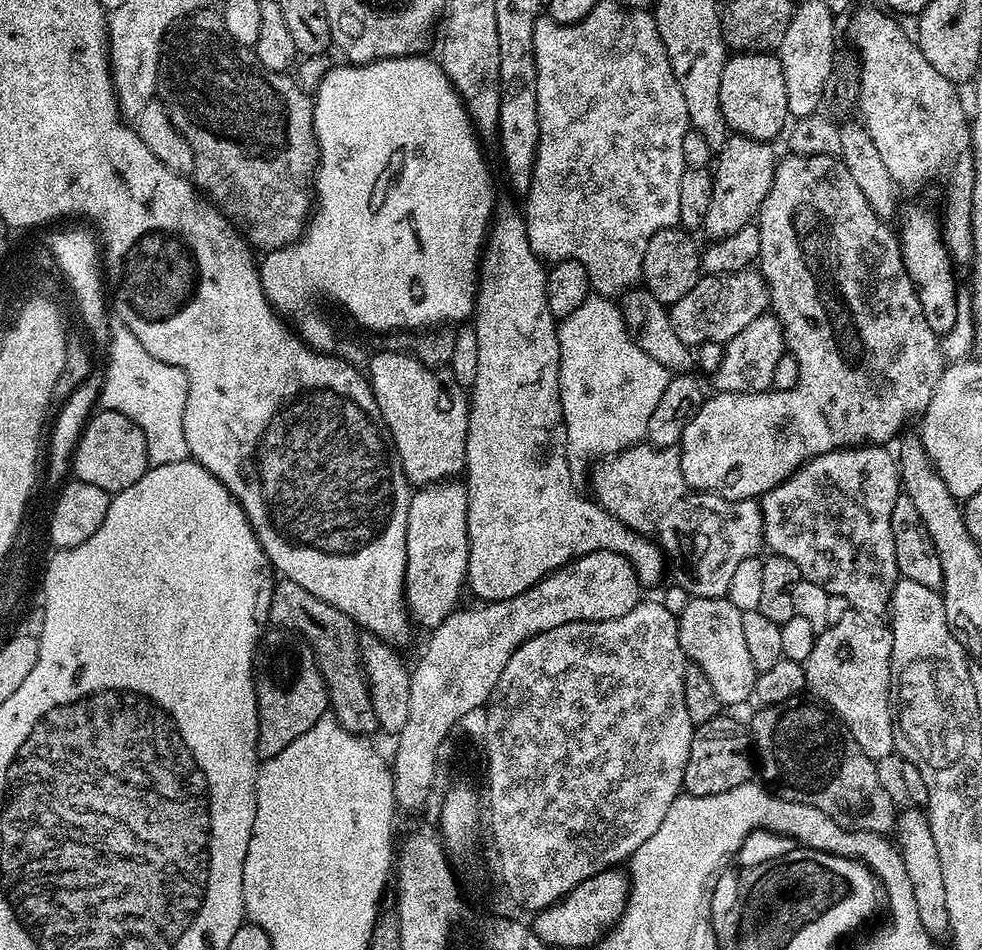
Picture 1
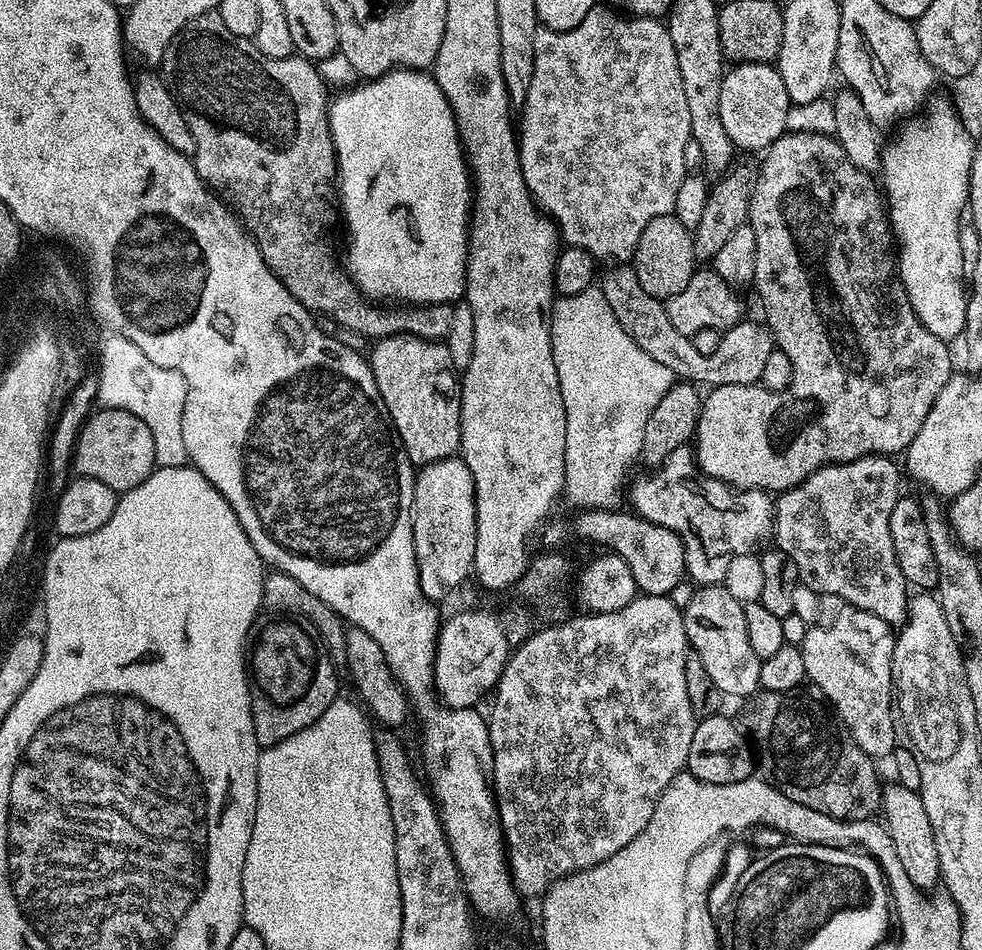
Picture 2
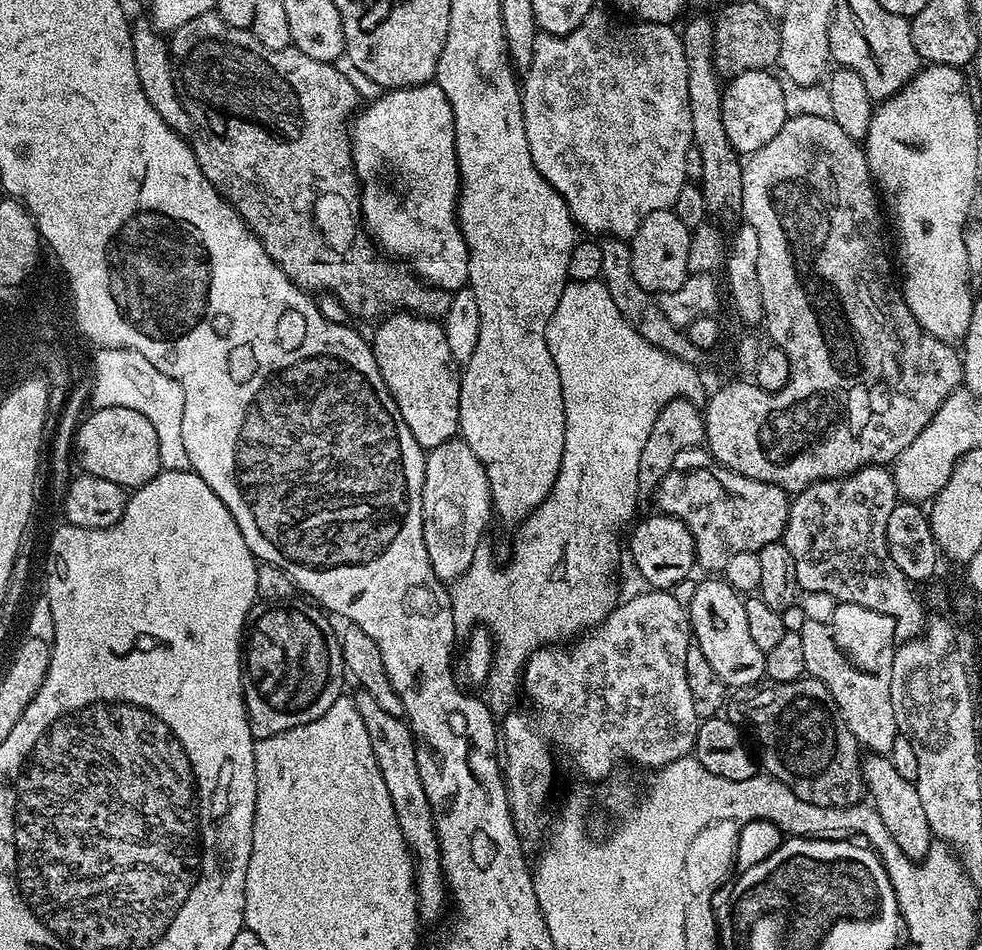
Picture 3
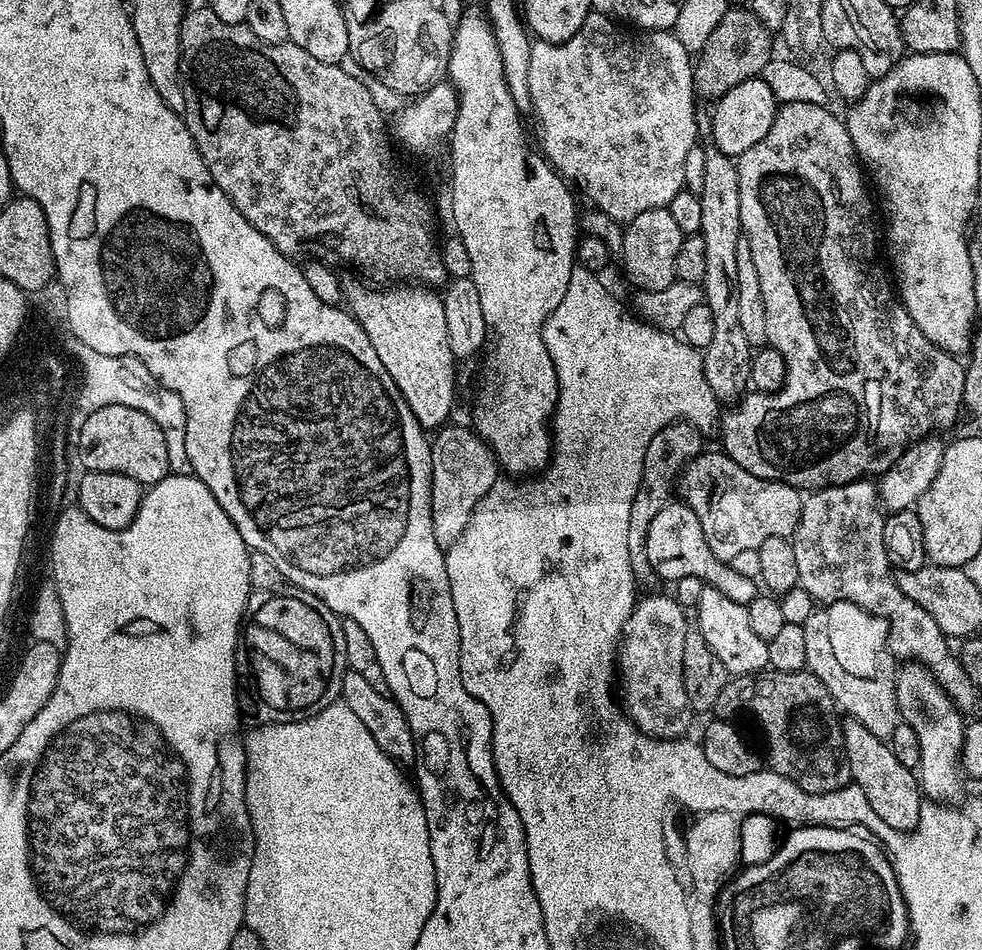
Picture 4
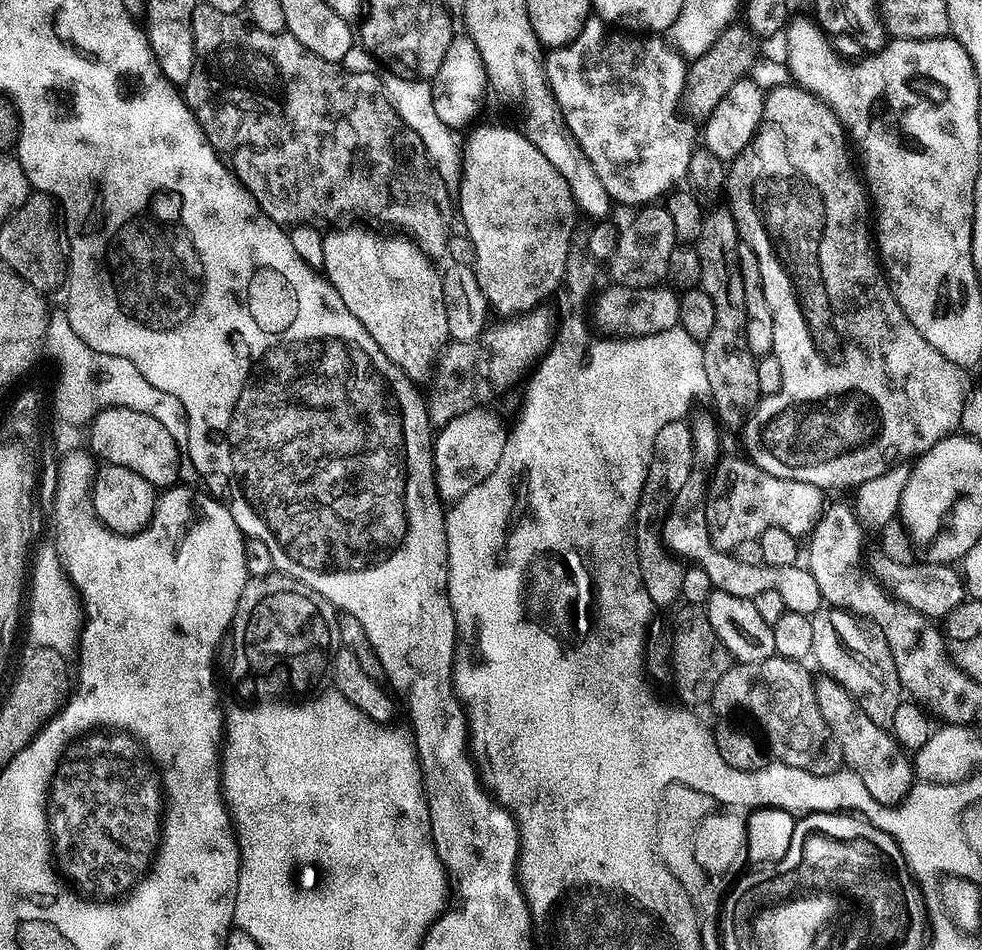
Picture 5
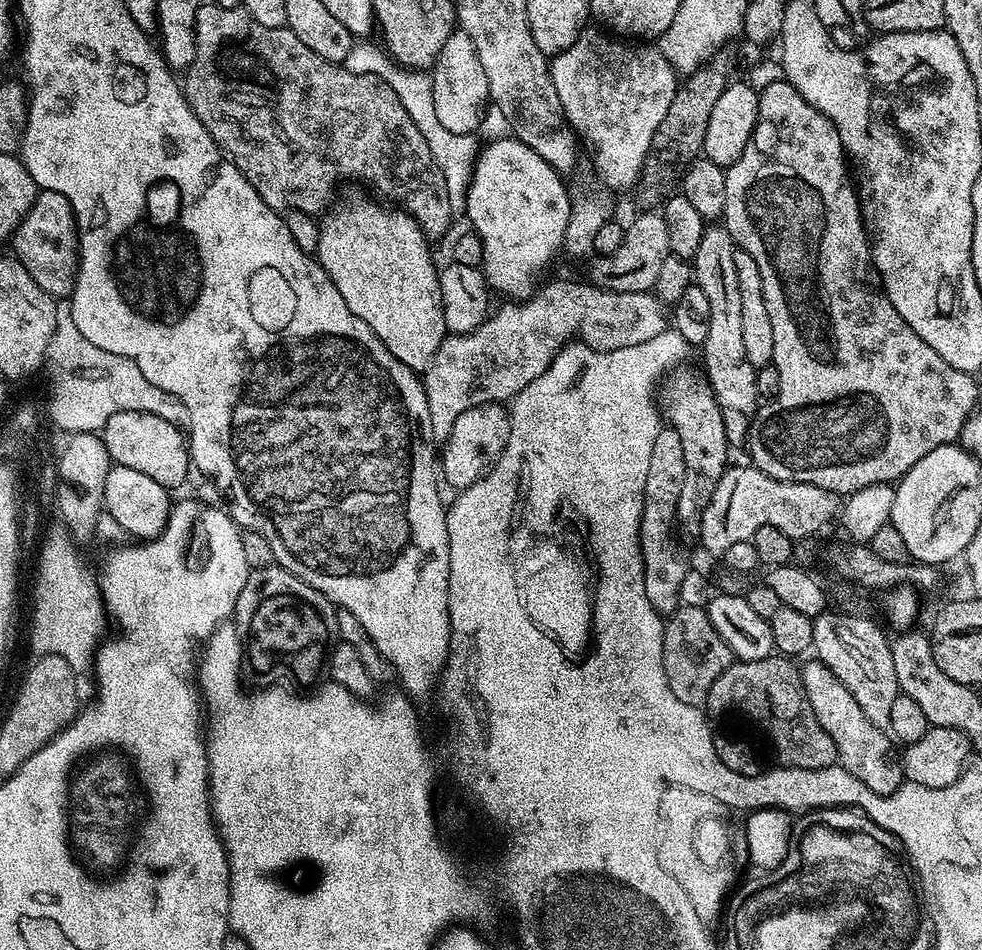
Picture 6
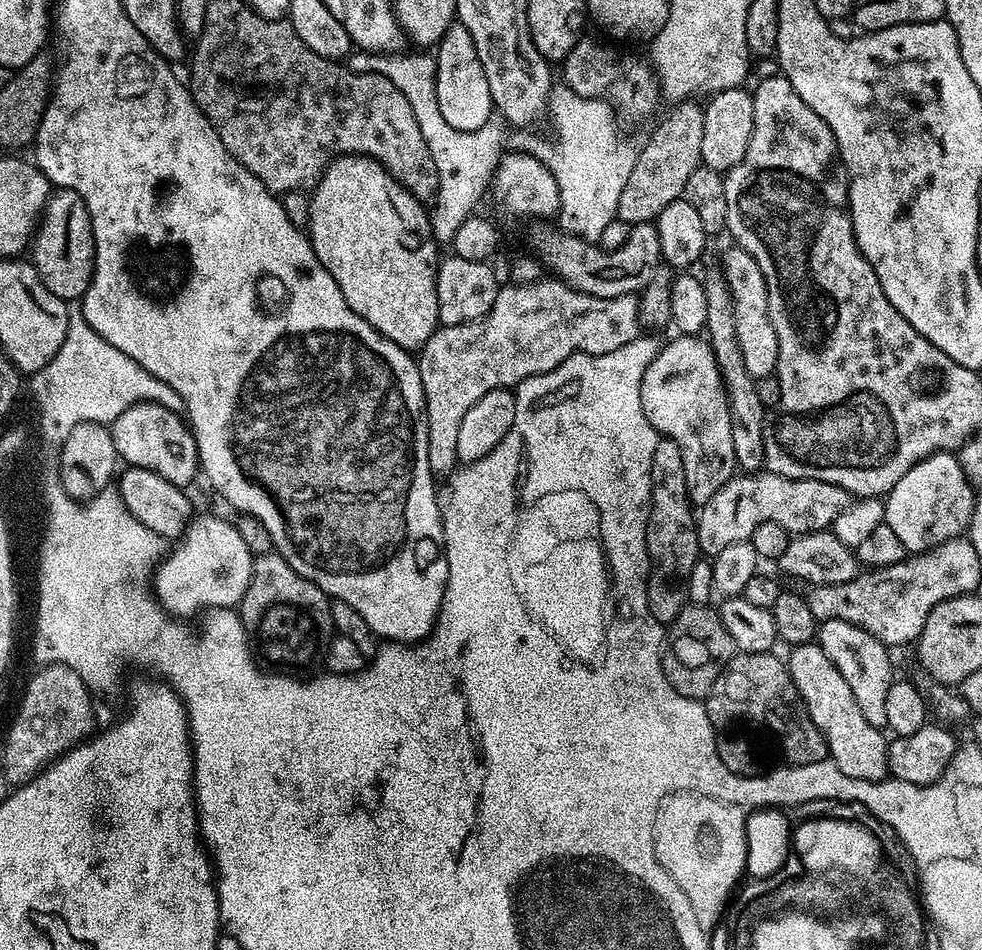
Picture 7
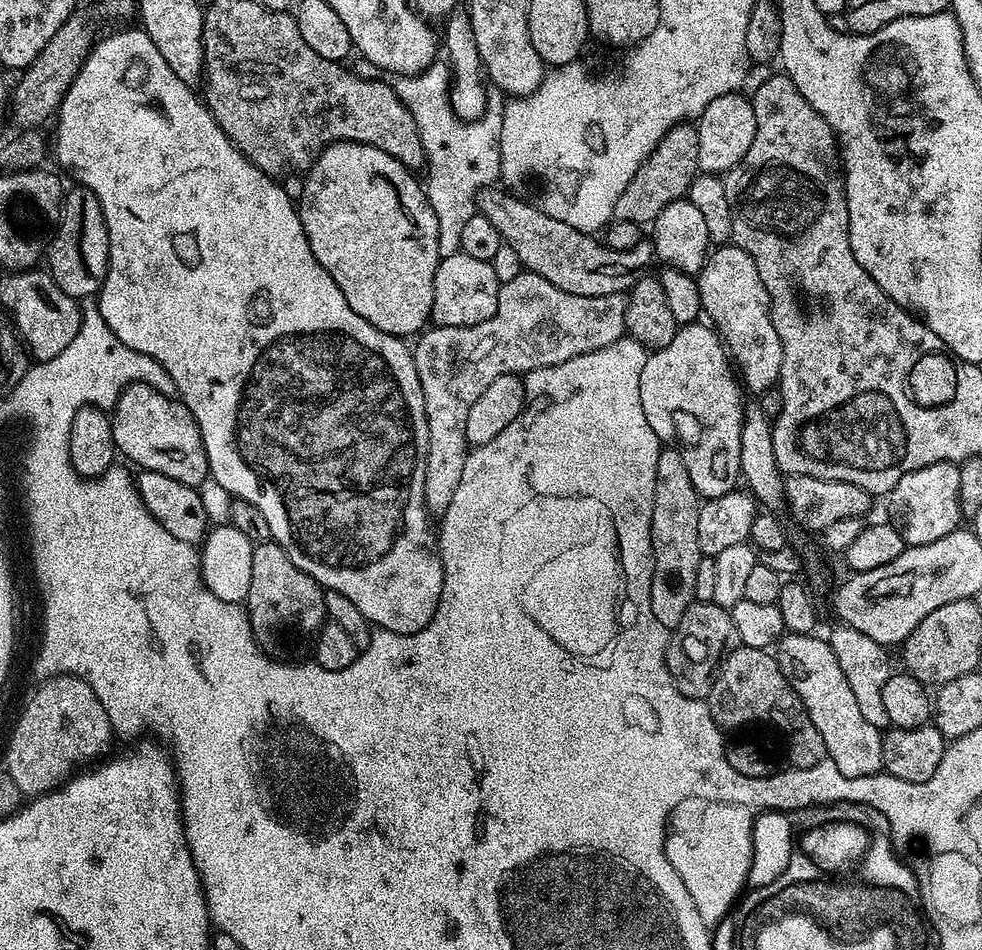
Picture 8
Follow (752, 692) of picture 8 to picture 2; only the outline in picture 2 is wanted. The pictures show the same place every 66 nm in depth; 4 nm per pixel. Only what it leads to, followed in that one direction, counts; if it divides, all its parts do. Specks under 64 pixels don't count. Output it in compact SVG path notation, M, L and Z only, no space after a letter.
M801 686L785 692L761 691L753 695L747 704L743 723L758 753L759 767L760 764L764 767L763 775L780 791L794 798L794 802L810 806L810 810L830 814L839 820L867 820L881 811L882 780L876 777L873 757L864 753L858 742L854 742L850 730L840 721L822 690L814 686Z

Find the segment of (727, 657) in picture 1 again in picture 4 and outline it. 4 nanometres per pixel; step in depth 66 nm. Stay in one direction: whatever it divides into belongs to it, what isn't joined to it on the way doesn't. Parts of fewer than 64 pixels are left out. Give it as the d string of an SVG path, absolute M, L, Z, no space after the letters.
M706 586L702 590L701 600L695 606L694 615L695 627L702 634L702 638L706 638L706 646L710 646L718 662L722 662L729 677L754 676L768 668L768 642L754 634L745 605L730 602L726 594Z

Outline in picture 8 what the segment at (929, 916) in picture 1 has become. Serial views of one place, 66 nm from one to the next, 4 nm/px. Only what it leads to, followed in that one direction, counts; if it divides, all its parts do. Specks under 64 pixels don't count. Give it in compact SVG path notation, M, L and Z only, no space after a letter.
M788 632L778 641L778 659L782 674L794 686L798 698L806 706L806 714L810 714L810 722L814 722L818 734L822 734L822 742L826 742L828 759L846 774L846 778L864 779L875 776L884 767L883 742L881 729L870 726L866 717L858 710L858 701L850 690L850 682L846 682L846 674L842 674L842 666L838 666L838 658L834 658L834 650L827 642L816 634L798 634Z

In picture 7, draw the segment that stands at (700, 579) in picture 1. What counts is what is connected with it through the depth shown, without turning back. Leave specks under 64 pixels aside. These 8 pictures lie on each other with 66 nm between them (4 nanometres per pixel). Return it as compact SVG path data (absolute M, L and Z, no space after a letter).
M767 470L759 474L736 474L699 509L696 533L700 551L711 558L733 542L751 540L762 522L778 522L789 534L811 534L831 529L834 518L850 503L850 493L842 486L817 480L791 480Z

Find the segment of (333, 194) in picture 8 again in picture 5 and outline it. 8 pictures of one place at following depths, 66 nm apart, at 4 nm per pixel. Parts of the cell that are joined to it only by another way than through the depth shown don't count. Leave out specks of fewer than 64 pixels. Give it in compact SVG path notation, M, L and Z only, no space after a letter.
M348 228L345 232L332 232L324 240L323 275L328 283L338 290L338 298L346 302L346 310L378 342L382 354L401 368L409 380L427 381L433 375L436 361L449 343L446 324L446 302L443 301L443 275L435 272L433 263L424 255L423 250L416 245L415 240L395 234L385 244L368 228Z

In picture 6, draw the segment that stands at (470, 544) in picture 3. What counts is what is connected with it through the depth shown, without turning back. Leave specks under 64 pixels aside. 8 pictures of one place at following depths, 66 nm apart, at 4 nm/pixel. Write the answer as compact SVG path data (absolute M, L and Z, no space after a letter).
M503 403L483 404L466 410L454 422L450 438L442 446L442 480L445 485L463 490L480 480L496 463L510 438L512 417Z

